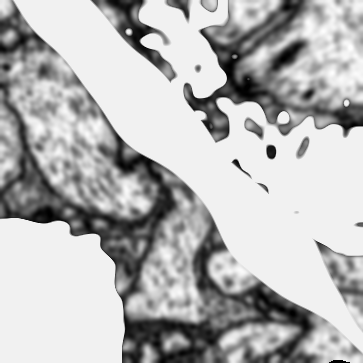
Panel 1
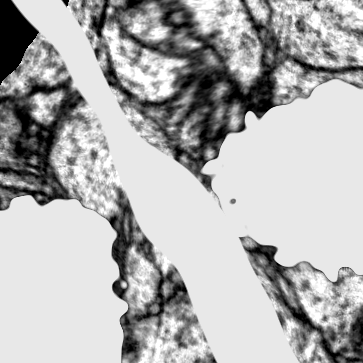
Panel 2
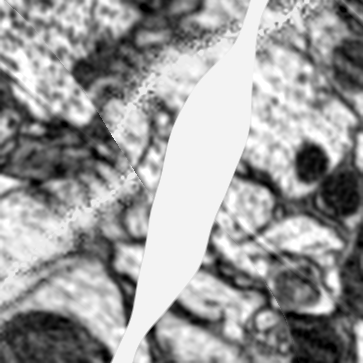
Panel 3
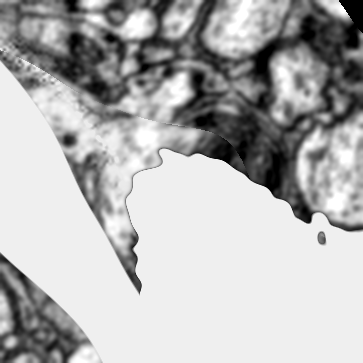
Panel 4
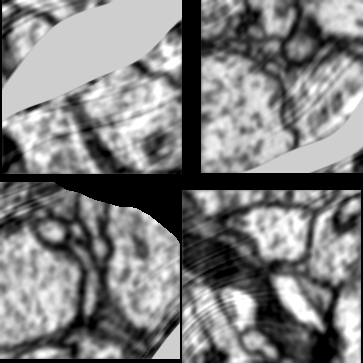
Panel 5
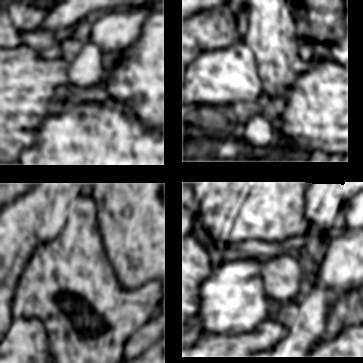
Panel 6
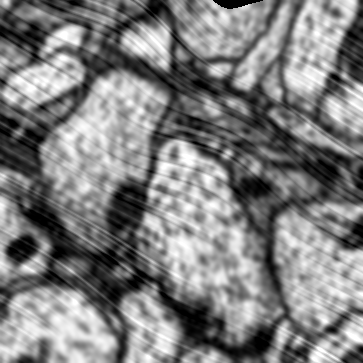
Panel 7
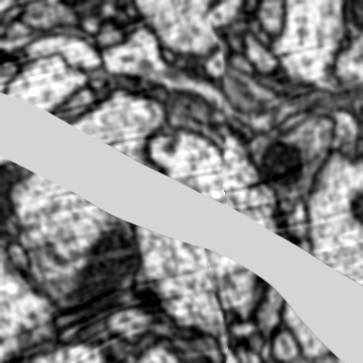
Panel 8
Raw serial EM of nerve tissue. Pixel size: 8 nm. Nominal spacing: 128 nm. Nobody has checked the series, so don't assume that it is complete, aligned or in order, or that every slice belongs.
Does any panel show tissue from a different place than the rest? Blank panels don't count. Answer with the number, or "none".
3

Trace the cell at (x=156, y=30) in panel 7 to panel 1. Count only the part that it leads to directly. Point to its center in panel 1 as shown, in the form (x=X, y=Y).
(x=171, y=341)

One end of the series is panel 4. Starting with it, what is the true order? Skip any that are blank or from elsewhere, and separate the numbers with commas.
4, 8, 7, 1, 2, 6, 5

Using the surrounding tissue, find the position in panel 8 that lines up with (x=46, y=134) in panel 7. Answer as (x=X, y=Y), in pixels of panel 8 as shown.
(x=27, y=185)

